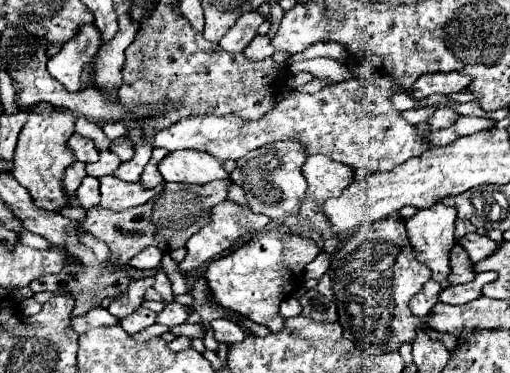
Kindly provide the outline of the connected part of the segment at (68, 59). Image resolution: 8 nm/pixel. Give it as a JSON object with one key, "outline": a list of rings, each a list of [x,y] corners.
{"outline":[[[93,24],[81,26],[77,36],[67,40],[63,48],[49,58],[47,70],[49,74],[59,80],[69,92],[83,90],[83,74],[93,64],[97,52],[99,52],[99,30]]]}

